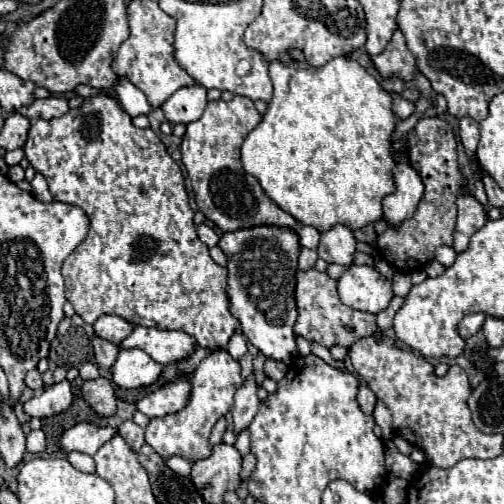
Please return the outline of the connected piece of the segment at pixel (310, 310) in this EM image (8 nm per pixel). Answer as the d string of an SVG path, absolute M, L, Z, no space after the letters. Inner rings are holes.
M307 270L307 272L297 272L297 288L295 288L295 300L299 308L299 316L295 322L295 334L309 340L317 342L321 346L353 346L357 340L371 336L377 330L375 316L369 312L359 312L353 308L347 308L341 304L339 294L337 294L337 280L331 278L327 272L317 272Z

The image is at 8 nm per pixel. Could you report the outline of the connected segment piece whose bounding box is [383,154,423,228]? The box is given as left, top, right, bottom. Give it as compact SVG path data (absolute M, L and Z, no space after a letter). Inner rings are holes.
M397 154L393 156L397 162L395 166L397 190L391 196L383 198L383 220L395 228L415 214L417 204L423 198L423 182L419 174L411 168L407 156L403 158L399 158Z

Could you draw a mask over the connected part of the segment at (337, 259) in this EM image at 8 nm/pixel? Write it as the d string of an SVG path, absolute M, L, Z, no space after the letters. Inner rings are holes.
M337 224L331 230L321 232L317 252L325 262L351 266L353 254L355 254L355 244L357 244L357 240L353 238L353 232L347 226Z

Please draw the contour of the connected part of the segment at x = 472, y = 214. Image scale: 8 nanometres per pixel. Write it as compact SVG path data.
M461 196L457 200L457 226L455 226L455 242L453 248L455 252L465 252L469 248L469 238L483 228L483 224L487 222L487 214L485 208L475 200L475 196Z

